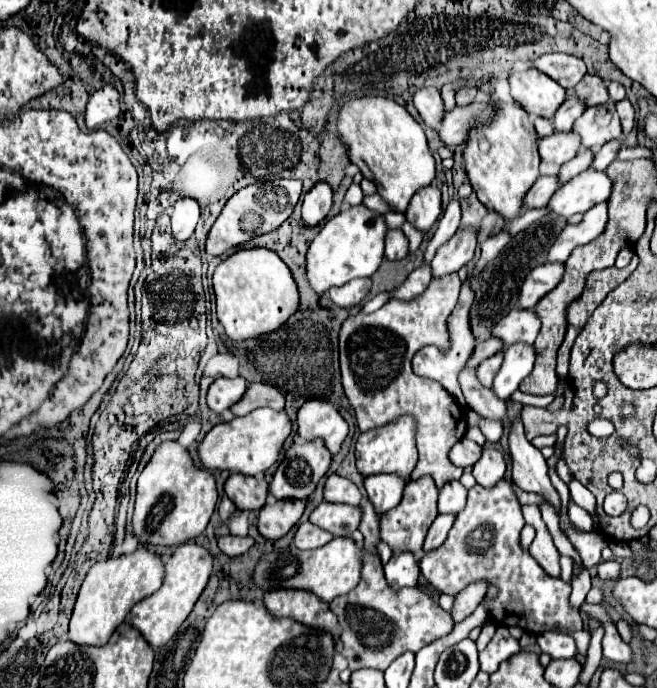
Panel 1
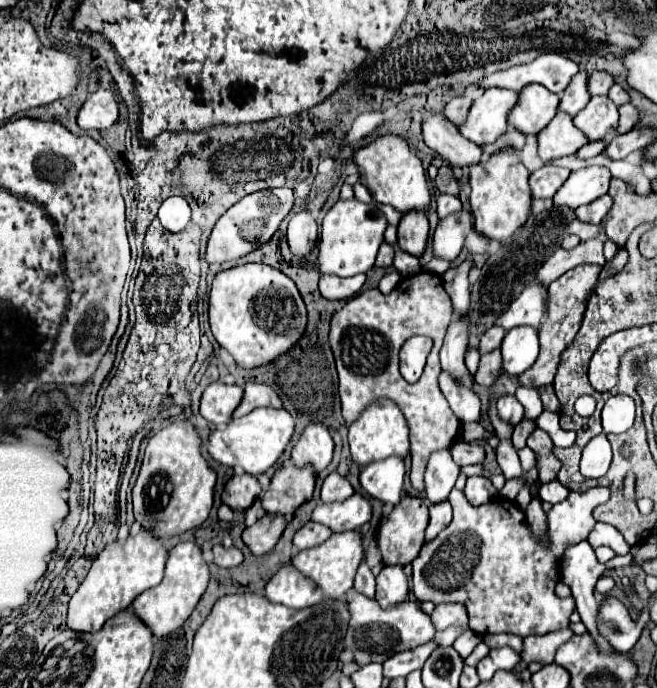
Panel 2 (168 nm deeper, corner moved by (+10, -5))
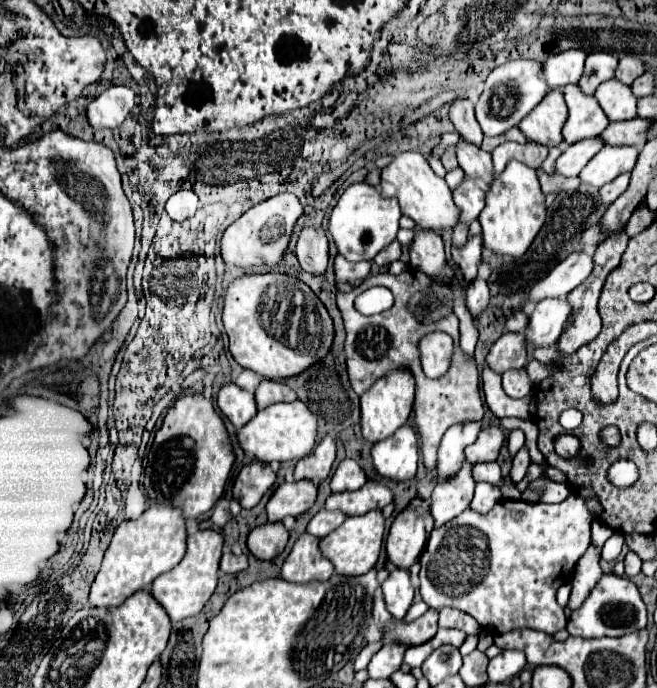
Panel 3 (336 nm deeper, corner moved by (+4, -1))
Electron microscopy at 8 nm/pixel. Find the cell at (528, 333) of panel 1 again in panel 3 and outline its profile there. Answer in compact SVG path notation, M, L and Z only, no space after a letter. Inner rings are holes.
M575 251L533 287L531 301L539 301L545 297L567 297L569 291L573 291L591 275L591 271L593 255L587 251Z

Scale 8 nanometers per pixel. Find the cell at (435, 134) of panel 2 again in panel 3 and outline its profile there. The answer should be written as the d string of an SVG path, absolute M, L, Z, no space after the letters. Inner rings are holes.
M459 141L457 143L457 161L459 161L459 167L465 171L465 175L475 175L485 185L493 183L495 171L493 171L491 153Z

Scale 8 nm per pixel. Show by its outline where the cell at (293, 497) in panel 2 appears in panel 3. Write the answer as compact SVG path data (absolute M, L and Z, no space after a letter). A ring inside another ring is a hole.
M285 481L267 501L269 521L283 521L287 515L297 517L305 513L317 497L317 487L311 481Z

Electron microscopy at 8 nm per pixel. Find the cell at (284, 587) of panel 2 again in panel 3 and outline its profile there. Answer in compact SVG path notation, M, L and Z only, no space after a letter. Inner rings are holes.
M303 533L287 555L281 577L293 583L309 583L309 581L325 581L333 575L333 565L329 559L321 555L319 537Z

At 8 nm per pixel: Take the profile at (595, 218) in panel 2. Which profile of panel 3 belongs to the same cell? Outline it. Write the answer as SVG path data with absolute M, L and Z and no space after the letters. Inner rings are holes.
M623 173L623 175L619 175L617 179L613 179L611 183L607 183L607 185L603 185L601 187L601 201L603 203L613 203L627 187L629 187L629 179L631 179L631 173Z

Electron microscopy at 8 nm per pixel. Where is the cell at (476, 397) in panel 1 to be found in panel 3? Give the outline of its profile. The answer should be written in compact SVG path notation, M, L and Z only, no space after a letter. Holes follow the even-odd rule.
M477 277L467 287L467 309L473 315L473 319L479 317L479 313L487 307L487 303L489 303L487 281L483 281L481 277Z

